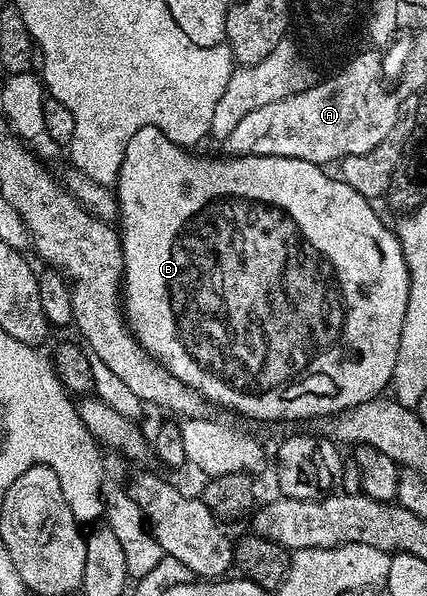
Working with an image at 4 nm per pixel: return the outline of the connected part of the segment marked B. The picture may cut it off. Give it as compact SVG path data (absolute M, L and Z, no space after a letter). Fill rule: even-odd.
M154 126L140 128L128 140L124 148L122 163L116 175L116 197L118 200L117 221L120 225L120 237L122 240L122 297L120 299L122 309L126 315L126 322L130 326L134 339L151 354L157 362L166 370L176 376L188 388L192 388L197 394L202 395L207 403L218 406L231 406L238 414L247 414L250 418L267 418L270 422L294 422L297 418L322 418L325 414L337 416L343 410L351 410L356 404L364 404L368 400L379 397L382 390L391 385L396 368L396 352L400 348L400 332L404 328L404 312L408 308L408 288L410 277L404 260L402 245L398 242L397 233L390 230L382 223L382 218L373 210L371 199L360 196L356 188L348 188L348 184L342 181L341 177L325 174L326 170L321 165L309 163L308 160L290 159L284 156L258 156L240 155L238 157L223 156L224 158L197 158L194 152L188 152L187 147L178 146L164 136Z

